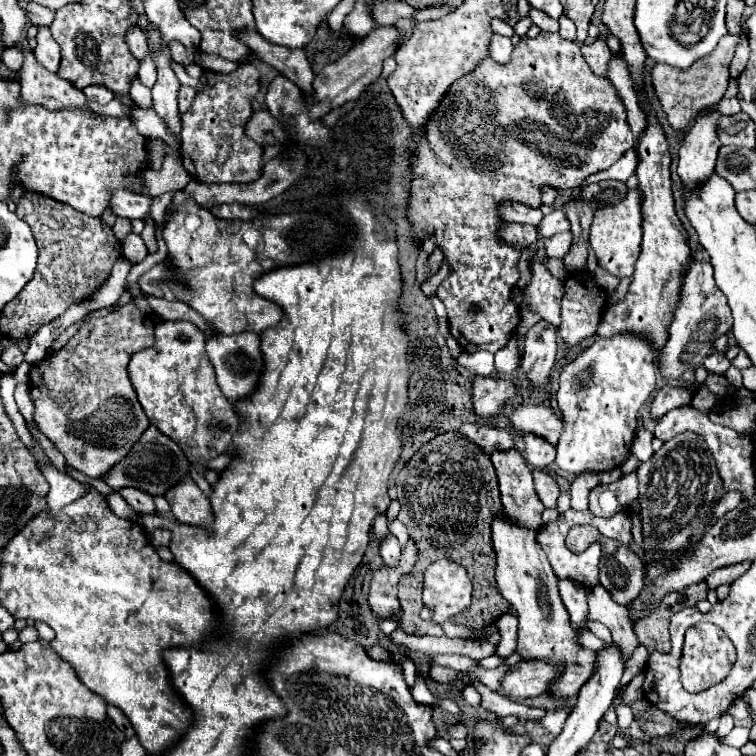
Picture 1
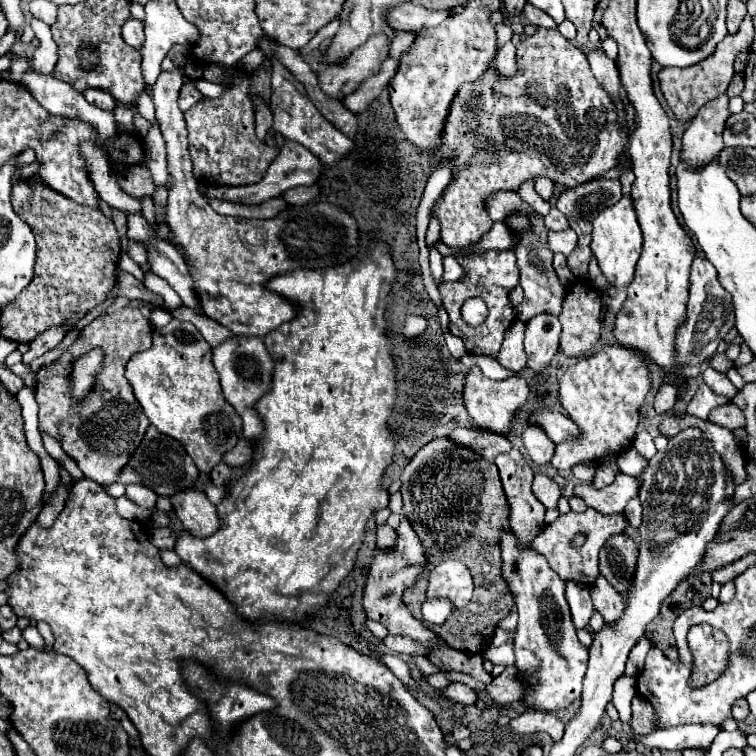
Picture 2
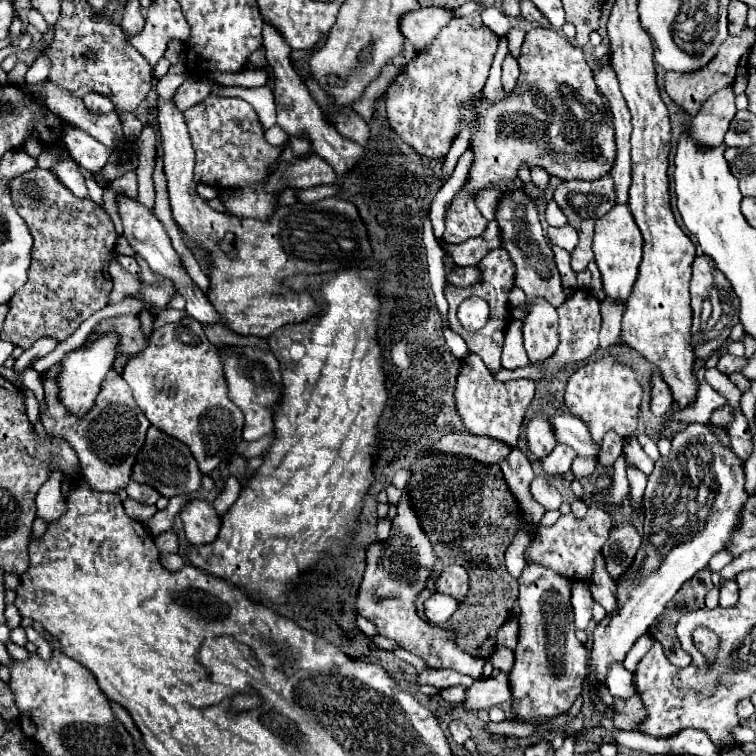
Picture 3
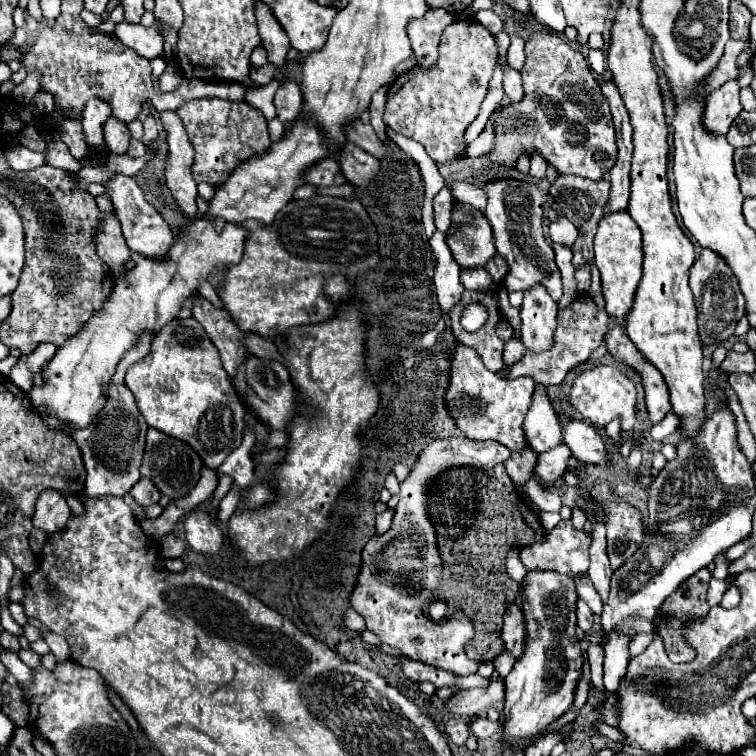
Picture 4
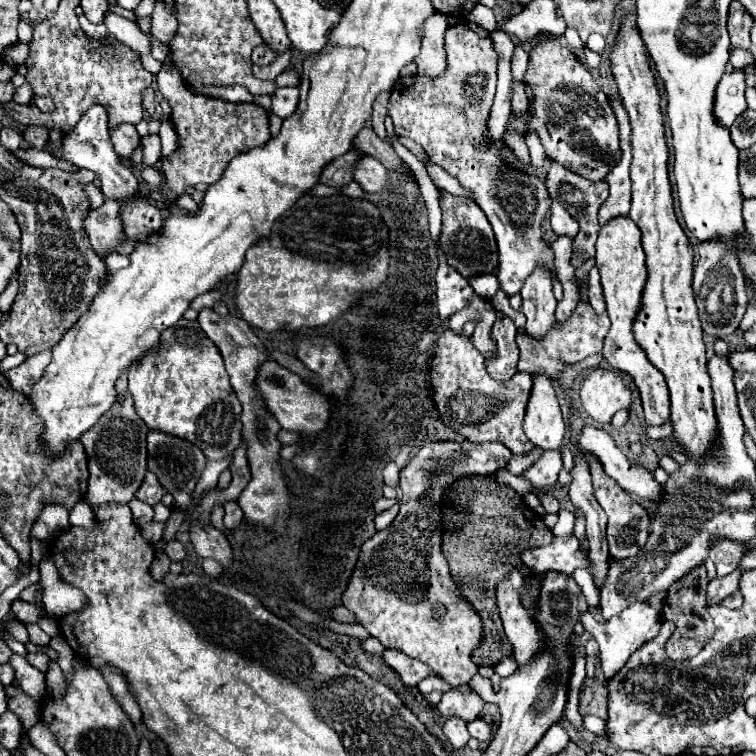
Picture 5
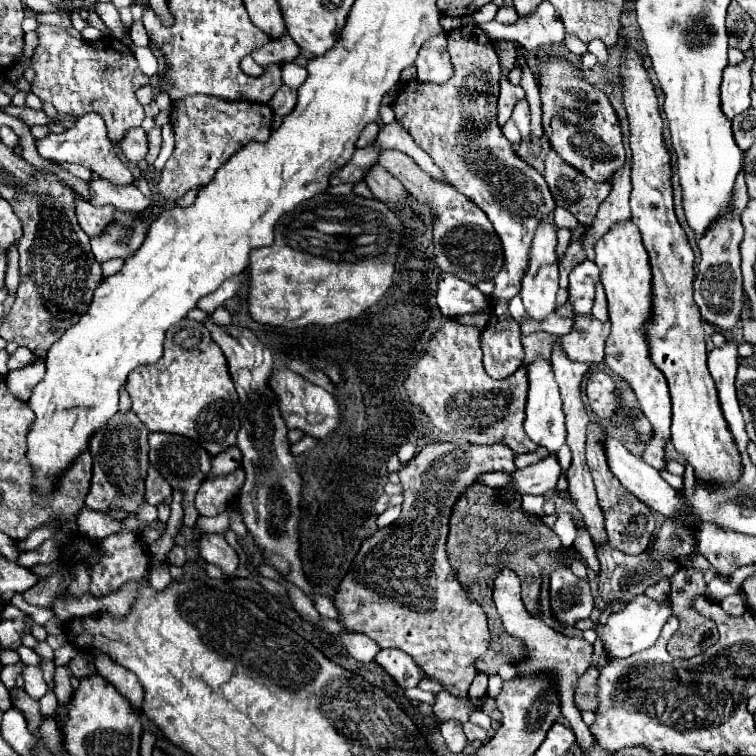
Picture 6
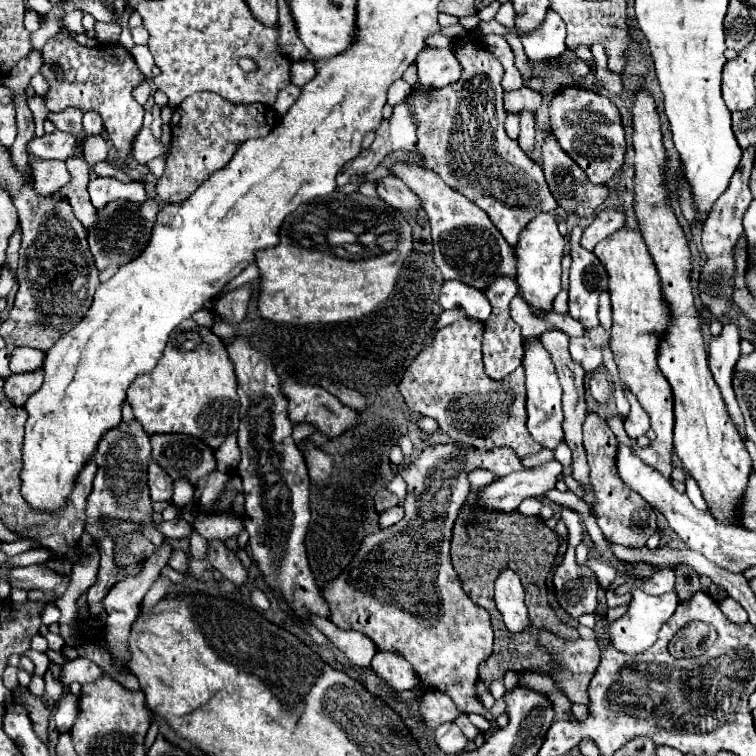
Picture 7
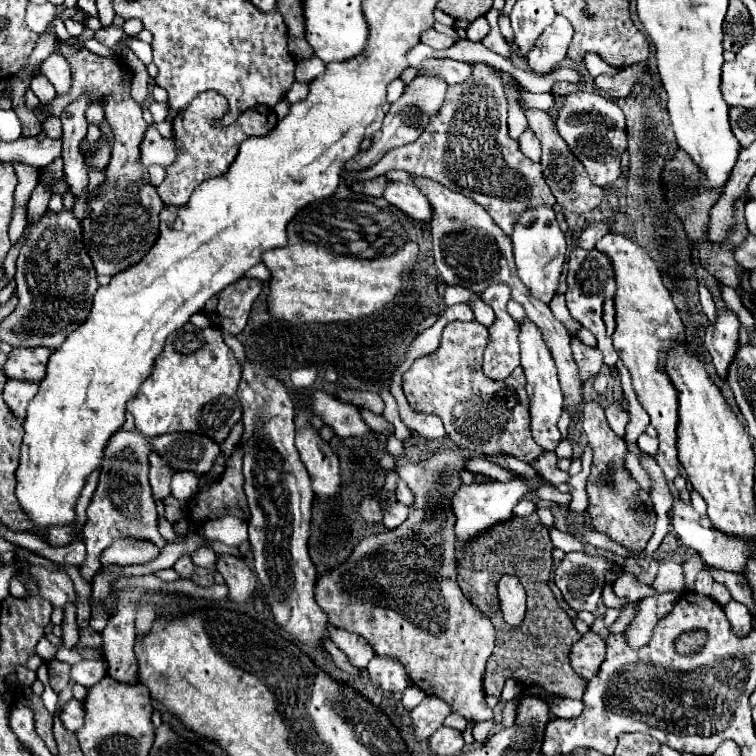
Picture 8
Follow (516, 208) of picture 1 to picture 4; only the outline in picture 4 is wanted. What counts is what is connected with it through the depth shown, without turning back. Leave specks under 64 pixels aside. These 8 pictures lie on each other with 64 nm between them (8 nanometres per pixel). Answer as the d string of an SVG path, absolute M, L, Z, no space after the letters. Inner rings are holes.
M448 178L448 180L446 180L446 188L452 192L452 198L454 198L454 200L458 200L458 202L468 202L468 204L472 204L474 208L478 208L478 210L484 212L484 204L486 204L484 200L486 200L486 196L484 196L484 192L482 192L480 188L476 188L474 184Z

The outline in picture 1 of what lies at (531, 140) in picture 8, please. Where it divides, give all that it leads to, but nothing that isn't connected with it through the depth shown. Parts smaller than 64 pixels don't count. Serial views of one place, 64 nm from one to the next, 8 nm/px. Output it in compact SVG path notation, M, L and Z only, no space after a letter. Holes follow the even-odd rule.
M494 34L490 40L490 58L496 60L498 64L508 64L508 60L512 58L512 40Z

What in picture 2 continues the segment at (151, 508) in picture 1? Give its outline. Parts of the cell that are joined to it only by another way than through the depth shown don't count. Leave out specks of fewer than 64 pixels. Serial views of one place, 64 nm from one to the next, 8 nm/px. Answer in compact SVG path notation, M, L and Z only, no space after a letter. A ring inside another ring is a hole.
M128 484L126 486L126 496L132 502L136 502L140 506L146 506L146 508L156 506L156 498L158 498L150 488L144 488L144 486L138 486L138 484Z

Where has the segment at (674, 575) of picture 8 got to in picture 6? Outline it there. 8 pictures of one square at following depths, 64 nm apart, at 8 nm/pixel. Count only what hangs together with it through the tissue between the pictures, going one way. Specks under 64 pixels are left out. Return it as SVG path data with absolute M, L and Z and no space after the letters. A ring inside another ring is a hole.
M658 580L656 584L648 586L644 594L660 602L660 600L666 600L668 598L668 592L670 592L670 580Z

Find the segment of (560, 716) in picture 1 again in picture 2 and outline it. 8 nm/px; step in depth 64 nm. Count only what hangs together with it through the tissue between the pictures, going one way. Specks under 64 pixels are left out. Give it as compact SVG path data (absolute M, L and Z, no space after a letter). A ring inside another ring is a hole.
M526 710L524 714L512 718L506 726L508 730L516 734L534 734L534 732L548 732L554 742L558 742L564 736L564 724L558 720L558 716L550 712L534 712Z

